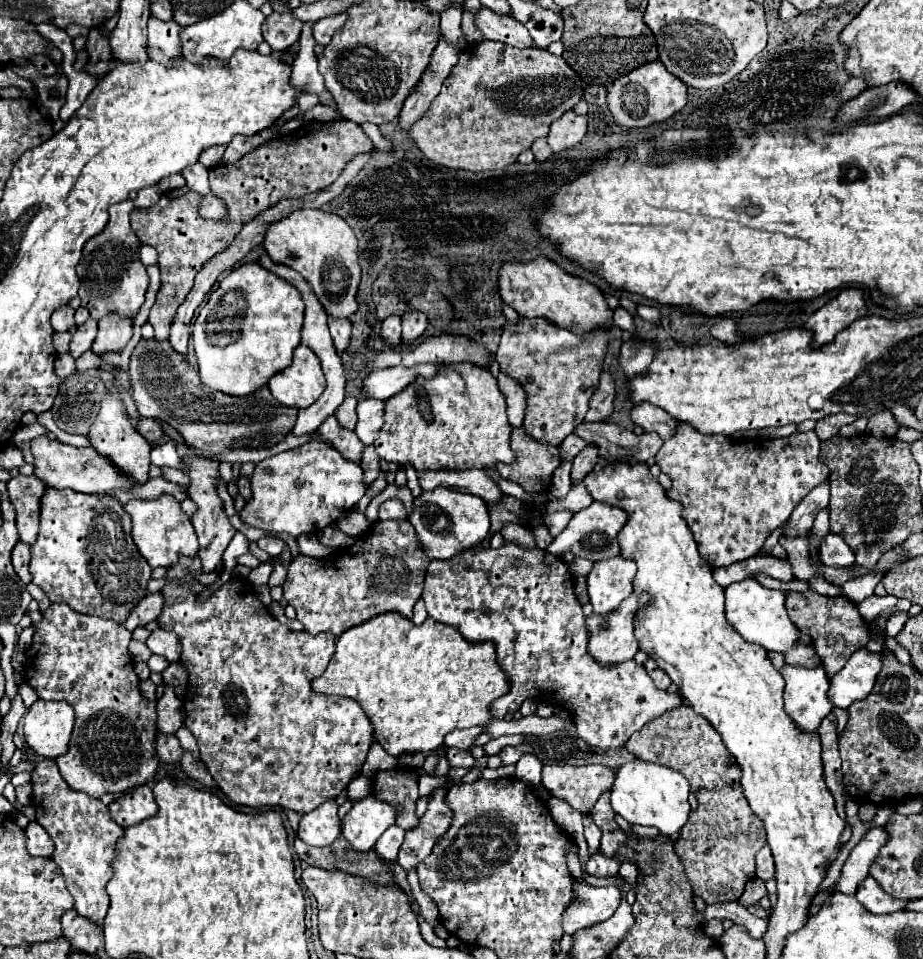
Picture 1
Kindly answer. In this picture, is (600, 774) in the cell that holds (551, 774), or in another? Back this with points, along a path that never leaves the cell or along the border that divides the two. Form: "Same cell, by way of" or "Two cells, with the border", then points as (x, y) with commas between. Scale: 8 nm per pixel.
Same cell, by way of (576, 776)

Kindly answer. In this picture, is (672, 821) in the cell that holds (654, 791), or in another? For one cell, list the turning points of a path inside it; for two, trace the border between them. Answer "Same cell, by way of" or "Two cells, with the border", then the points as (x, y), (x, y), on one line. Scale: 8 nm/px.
Same cell, by way of (660, 806)

